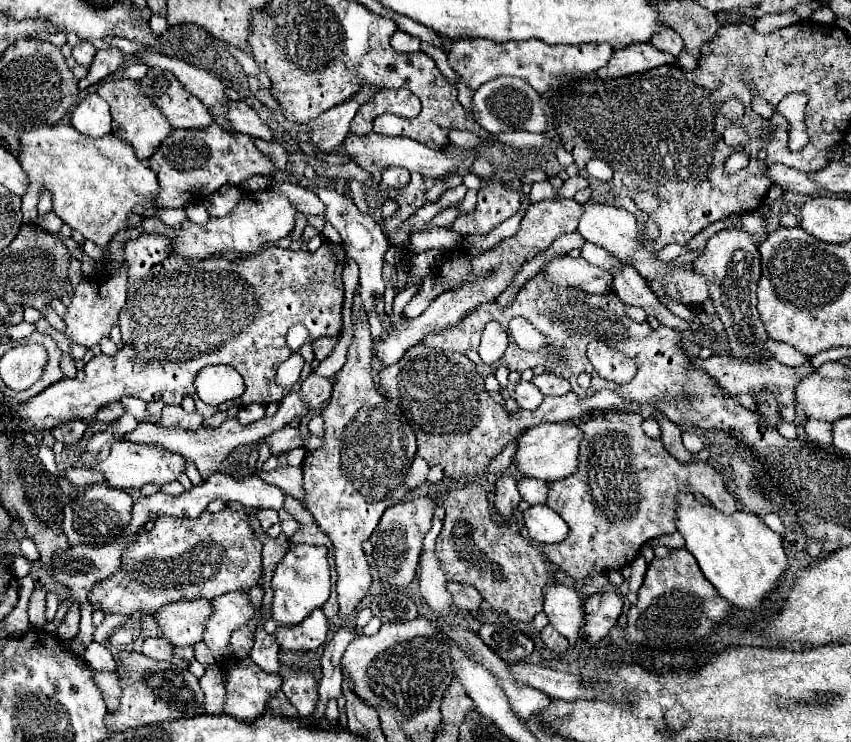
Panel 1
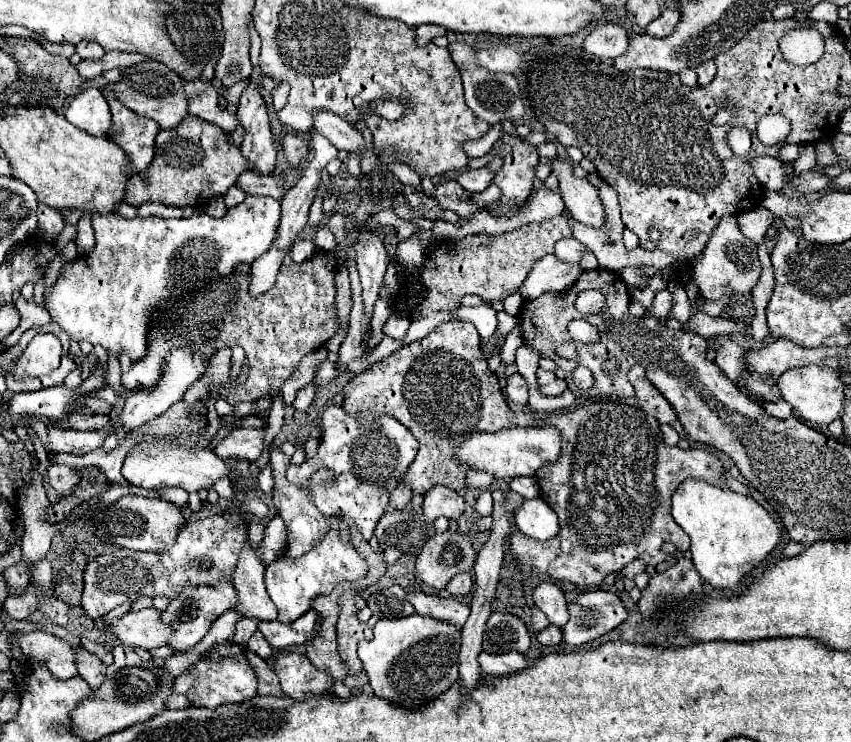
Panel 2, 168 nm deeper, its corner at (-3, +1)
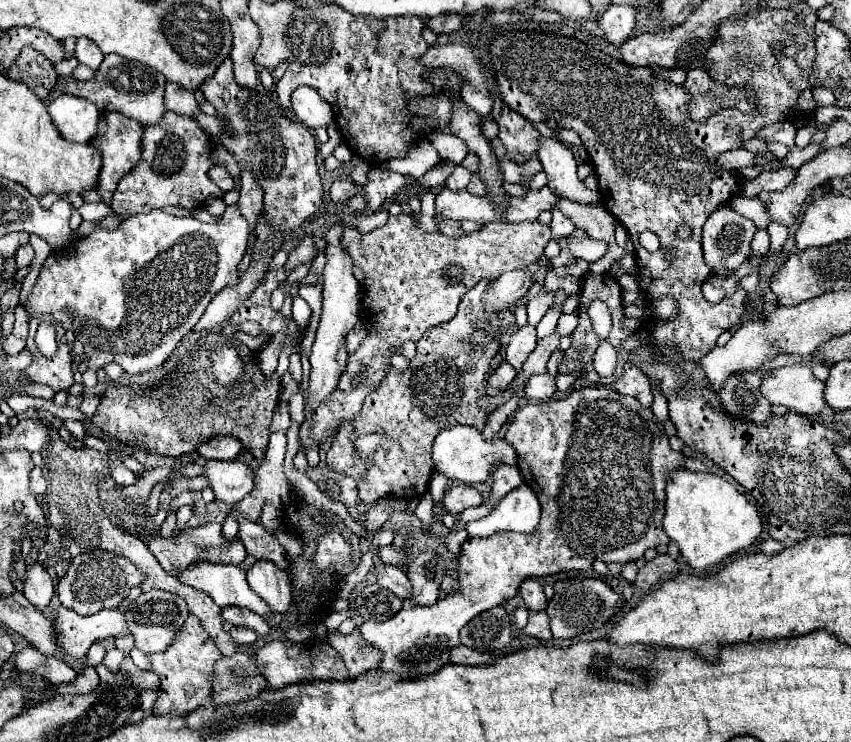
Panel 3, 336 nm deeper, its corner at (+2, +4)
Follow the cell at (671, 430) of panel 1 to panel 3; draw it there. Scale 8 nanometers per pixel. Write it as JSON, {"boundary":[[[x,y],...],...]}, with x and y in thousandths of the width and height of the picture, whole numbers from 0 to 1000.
{"boundary":[[[737,488],[737,491],[732,493],[732,507],[723,515],[723,526],[725,526],[727,531],[744,534],[744,536],[751,539],[758,550],[763,550],[765,542],[767,542],[763,509],[760,509],[744,488]]]}

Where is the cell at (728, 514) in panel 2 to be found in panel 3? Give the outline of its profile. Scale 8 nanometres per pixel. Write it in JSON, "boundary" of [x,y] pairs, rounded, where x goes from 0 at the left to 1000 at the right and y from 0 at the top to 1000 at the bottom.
{"boundary":[[[796,631],[788,633],[784,644],[779,712],[784,722],[798,736],[800,749],[812,765],[833,771],[868,739],[878,739],[892,725],[897,706],[890,685],[845,639]]]}

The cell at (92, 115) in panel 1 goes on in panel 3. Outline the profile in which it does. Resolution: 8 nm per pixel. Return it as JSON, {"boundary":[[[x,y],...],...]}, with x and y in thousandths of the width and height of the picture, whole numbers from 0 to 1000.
{"boundary":[[[72,127],[55,143],[60,164],[81,191],[105,191],[114,178],[116,148],[105,135]]]}

